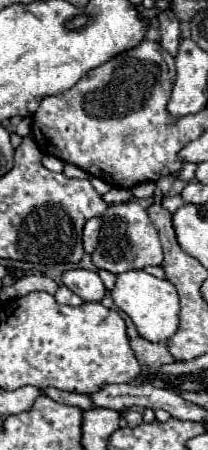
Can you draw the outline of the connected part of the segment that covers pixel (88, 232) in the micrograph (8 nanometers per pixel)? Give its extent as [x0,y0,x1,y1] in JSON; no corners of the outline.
[82,217,102,253]

